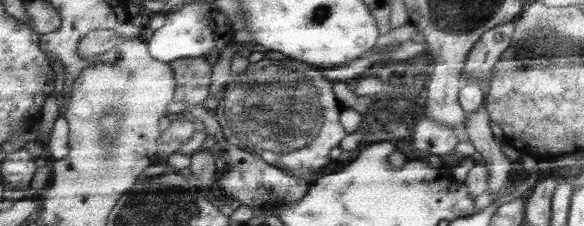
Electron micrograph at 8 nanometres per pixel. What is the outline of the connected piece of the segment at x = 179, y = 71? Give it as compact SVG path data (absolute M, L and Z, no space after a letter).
M182 58L172 62L172 68L178 80L178 96L174 98L174 104L186 102L190 106L204 106L212 84L212 64L206 58Z

